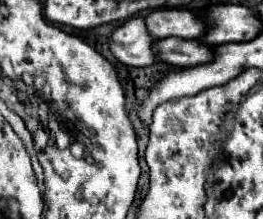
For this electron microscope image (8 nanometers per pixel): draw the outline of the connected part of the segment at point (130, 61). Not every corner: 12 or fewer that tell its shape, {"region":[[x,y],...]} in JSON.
{"region":[[133,17],[109,39],[111,53],[125,65],[159,61],[157,39],[143,17]]}

